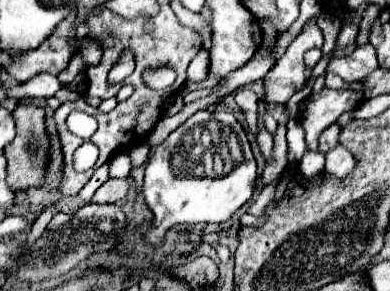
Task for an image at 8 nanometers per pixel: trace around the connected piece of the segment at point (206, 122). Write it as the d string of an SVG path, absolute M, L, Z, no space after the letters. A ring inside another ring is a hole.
M200 110L178 126L156 150L146 166L144 198L154 212L154 230L150 244L157 248L163 243L168 228L174 224L220 224L230 220L256 190L256 160L248 146L248 138L234 114L226 110ZM190 132L190 144L178 144ZM228 134L236 134L242 150L242 160L234 166L214 166L214 154L204 152L204 142L226 142Z

